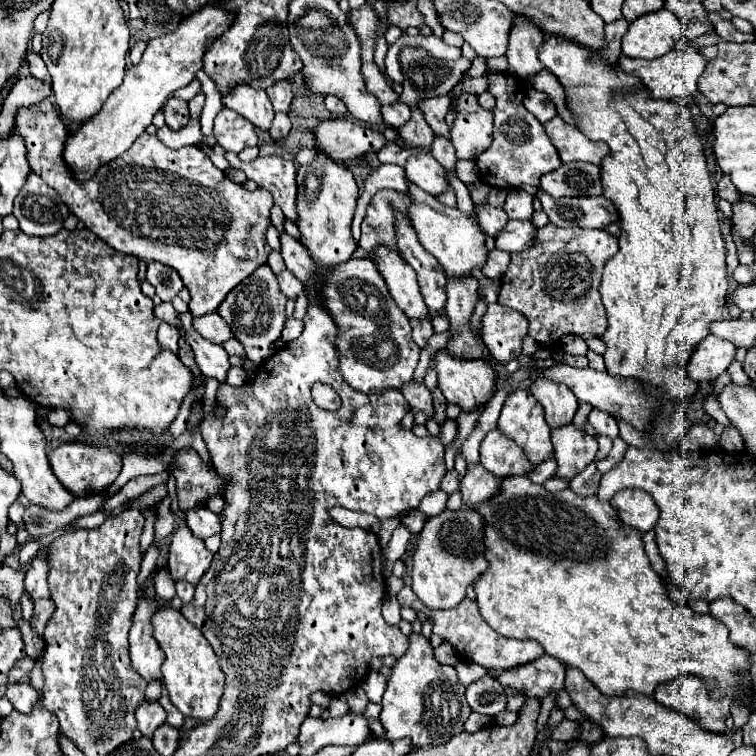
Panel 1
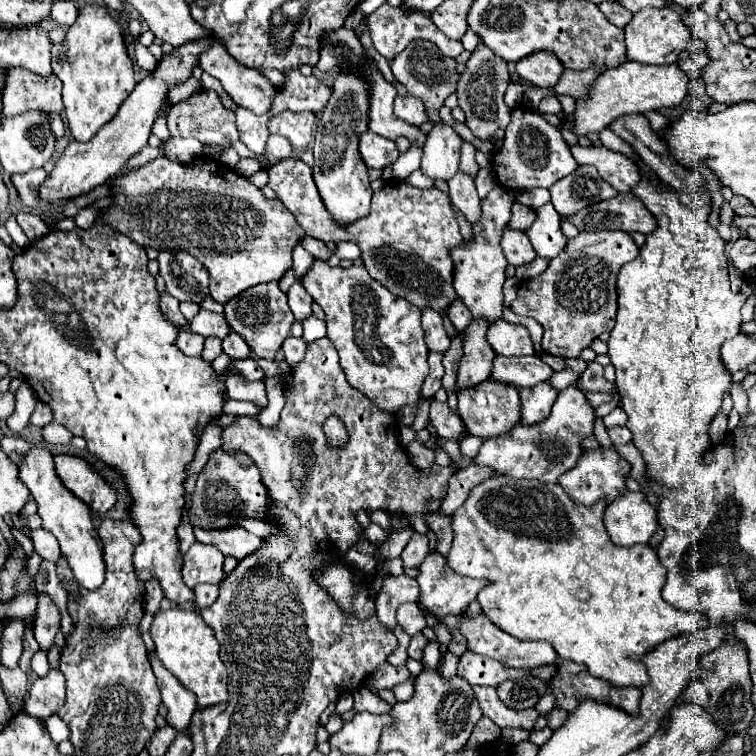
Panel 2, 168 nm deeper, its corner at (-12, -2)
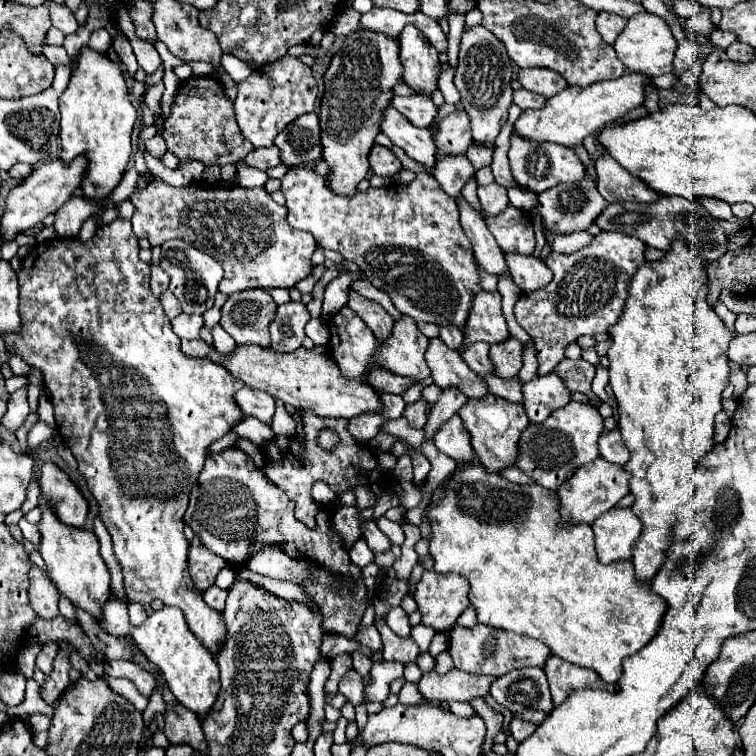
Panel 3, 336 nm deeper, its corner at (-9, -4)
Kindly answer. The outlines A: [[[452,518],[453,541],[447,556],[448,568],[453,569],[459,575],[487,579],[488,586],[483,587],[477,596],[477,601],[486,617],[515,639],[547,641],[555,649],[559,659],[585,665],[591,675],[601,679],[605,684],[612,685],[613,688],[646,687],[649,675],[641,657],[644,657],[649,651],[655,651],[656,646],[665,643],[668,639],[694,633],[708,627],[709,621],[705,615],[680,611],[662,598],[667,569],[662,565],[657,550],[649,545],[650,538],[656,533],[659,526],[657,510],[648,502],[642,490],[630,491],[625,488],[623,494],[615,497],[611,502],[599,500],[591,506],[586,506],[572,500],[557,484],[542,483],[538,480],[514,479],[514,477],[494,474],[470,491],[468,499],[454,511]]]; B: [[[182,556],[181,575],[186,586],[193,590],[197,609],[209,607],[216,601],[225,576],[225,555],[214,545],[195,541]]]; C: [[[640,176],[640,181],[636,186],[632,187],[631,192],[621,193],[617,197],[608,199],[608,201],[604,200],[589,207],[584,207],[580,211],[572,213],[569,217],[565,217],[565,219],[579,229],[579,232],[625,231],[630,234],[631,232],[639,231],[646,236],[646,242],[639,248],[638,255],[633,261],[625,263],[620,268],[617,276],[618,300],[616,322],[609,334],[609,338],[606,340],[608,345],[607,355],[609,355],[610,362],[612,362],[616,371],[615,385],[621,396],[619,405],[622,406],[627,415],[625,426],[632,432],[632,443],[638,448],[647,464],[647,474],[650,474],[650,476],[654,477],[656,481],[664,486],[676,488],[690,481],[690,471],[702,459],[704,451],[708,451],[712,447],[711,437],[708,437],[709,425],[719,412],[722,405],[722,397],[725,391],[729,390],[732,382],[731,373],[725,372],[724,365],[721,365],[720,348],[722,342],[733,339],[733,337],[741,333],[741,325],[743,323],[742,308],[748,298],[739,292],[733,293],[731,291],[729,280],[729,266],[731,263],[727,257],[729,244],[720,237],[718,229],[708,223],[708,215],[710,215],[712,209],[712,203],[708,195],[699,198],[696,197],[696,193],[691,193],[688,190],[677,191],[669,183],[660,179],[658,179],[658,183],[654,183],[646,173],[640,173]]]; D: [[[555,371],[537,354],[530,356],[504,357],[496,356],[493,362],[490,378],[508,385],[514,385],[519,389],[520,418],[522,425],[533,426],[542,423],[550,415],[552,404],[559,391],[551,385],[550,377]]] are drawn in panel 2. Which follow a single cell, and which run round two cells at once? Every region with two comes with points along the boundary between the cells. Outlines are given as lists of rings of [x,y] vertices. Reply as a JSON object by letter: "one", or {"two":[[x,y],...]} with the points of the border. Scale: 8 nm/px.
{"A":{"two":[[609,502],[605,507],[603,525],[611,540],[621,546],[648,544]]},"B":{"two":[[218,586],[211,583],[198,583],[193,589]]},"C":{"two":[[631,191],[655,221],[655,227],[646,236]]},"D":{"two":[[549,380],[534,386],[519,389]]}}

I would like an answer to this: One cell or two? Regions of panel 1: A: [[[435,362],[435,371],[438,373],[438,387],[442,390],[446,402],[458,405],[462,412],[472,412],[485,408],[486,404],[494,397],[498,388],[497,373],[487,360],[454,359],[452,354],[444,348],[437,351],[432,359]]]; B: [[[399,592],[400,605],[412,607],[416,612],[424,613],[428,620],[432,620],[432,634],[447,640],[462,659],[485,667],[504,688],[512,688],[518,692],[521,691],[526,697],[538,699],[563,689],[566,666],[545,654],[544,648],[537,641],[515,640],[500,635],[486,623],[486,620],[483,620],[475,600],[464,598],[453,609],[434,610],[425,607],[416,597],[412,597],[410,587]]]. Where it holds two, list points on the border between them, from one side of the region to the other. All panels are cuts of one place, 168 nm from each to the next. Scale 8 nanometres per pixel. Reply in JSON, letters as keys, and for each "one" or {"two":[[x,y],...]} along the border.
{"A":"one","B":{"two":[[544,654],[542,653],[514,668],[491,668],[489,670]]}}

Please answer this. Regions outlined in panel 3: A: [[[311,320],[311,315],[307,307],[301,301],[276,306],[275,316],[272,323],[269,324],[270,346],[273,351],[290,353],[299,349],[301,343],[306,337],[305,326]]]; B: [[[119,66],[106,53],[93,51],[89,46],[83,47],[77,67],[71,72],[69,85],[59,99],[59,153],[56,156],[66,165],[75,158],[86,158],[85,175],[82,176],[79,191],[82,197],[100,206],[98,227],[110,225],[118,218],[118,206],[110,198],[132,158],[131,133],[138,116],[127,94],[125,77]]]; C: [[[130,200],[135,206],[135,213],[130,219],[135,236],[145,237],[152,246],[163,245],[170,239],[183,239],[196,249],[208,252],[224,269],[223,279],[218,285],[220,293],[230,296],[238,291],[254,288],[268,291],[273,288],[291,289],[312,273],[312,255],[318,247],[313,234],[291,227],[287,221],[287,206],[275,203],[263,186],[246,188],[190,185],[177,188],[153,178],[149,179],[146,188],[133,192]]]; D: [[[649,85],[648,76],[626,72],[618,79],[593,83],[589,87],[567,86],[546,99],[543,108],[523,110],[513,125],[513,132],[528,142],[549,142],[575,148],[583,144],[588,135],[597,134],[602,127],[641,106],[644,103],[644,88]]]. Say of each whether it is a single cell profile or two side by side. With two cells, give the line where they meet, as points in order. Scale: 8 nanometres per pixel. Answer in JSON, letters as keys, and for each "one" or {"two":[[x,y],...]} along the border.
{"A":"one","B":"one","C":"one","D":"one"}

